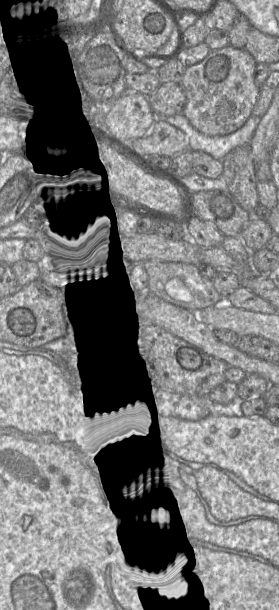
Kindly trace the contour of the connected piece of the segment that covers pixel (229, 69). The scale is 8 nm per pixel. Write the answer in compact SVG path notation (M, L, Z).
M230 45L210 50L202 61L185 68L180 83L186 97L182 114L208 136L228 135L241 128L252 115L260 93L254 80L256 64L250 53Z

